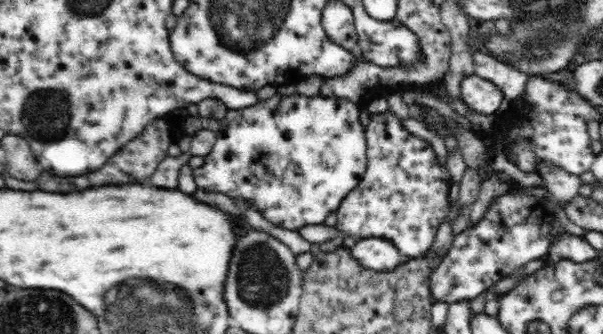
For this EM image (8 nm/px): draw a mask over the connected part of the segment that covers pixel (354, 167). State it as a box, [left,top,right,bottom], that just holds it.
[193,94,367,230]

